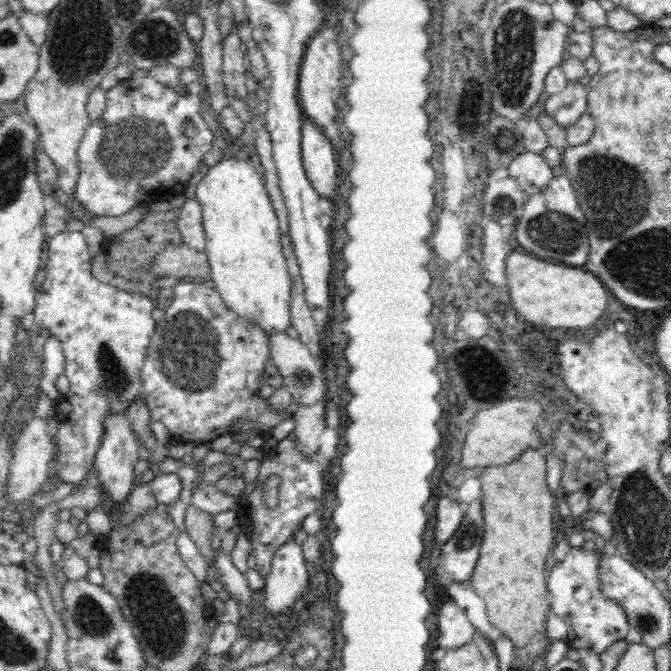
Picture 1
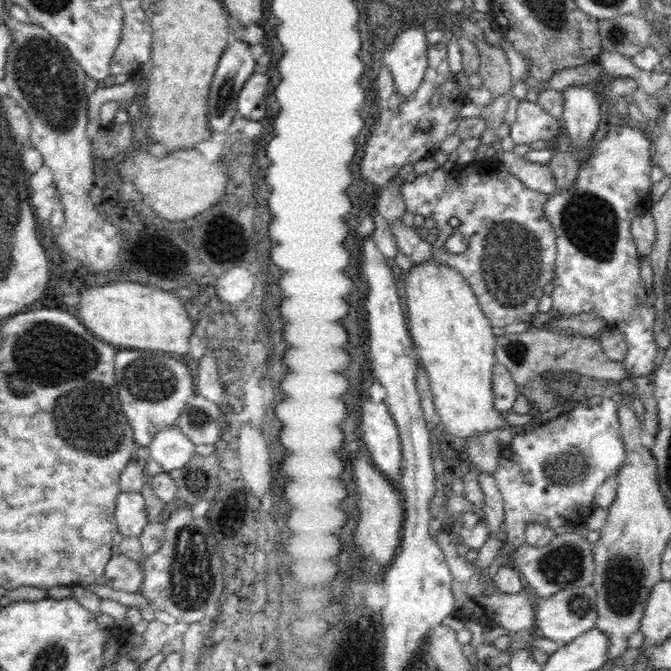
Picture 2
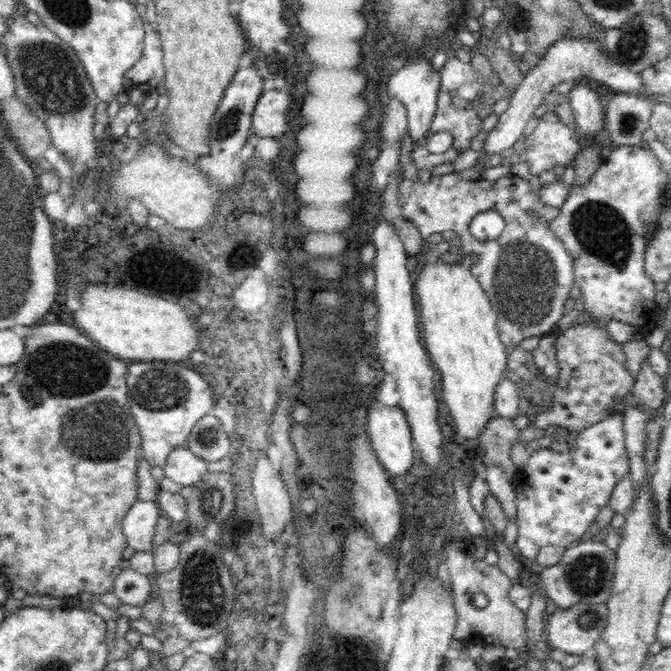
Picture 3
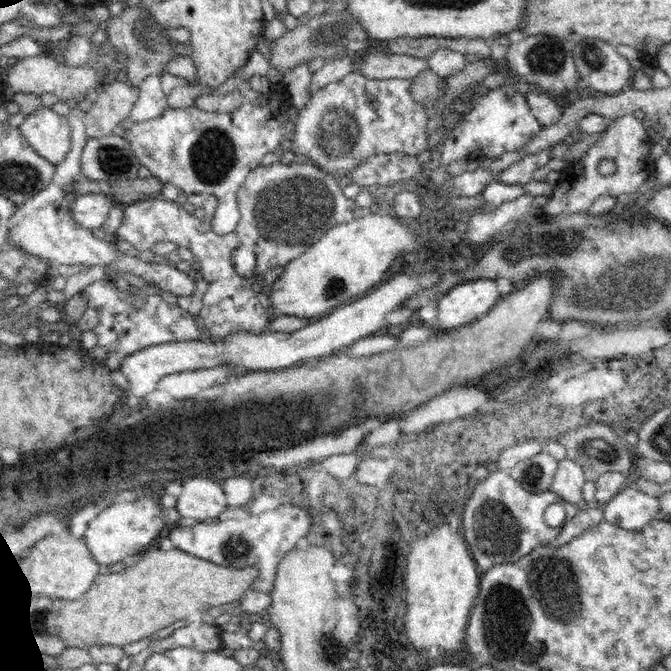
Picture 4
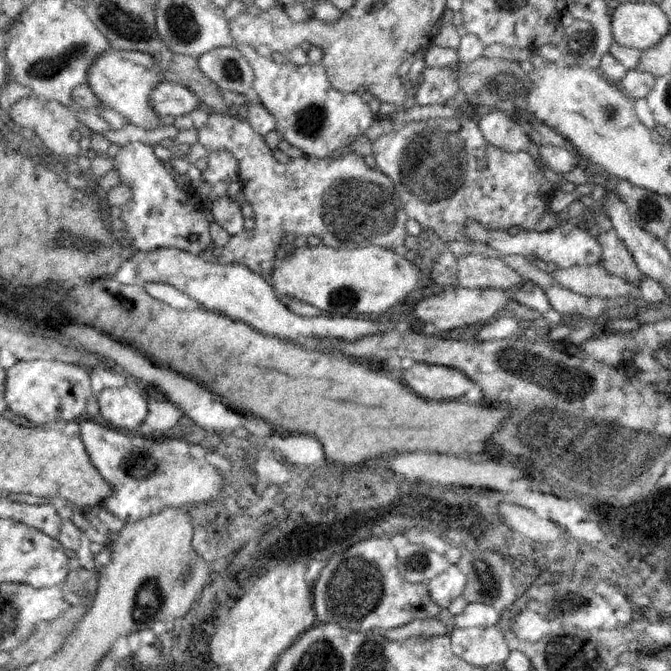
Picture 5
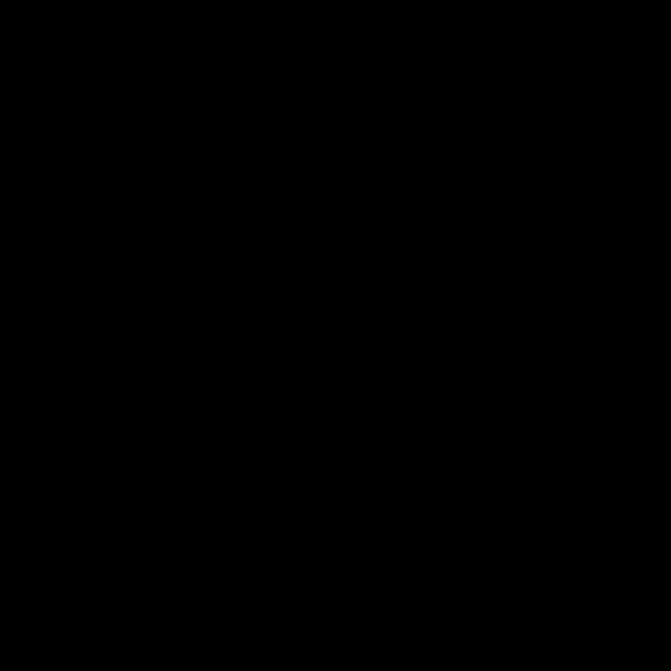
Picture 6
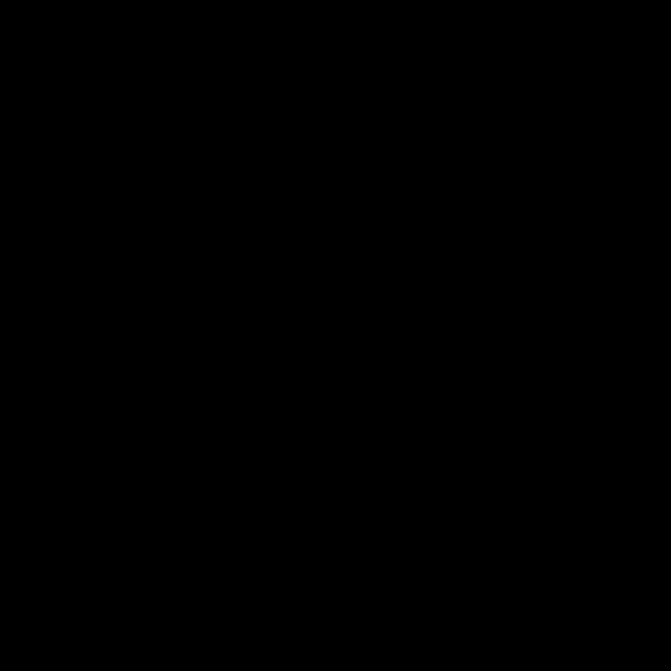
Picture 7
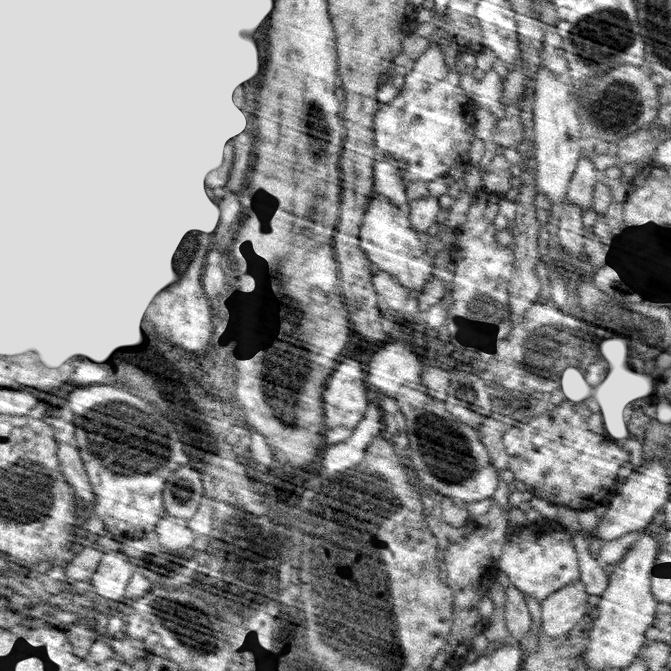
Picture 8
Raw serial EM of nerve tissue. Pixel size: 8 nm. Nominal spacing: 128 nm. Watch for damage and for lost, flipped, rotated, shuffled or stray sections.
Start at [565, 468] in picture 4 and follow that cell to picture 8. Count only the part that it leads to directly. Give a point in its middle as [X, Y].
[175, 534]

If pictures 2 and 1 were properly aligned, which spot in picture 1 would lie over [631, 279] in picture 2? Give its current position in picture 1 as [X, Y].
[70, 331]

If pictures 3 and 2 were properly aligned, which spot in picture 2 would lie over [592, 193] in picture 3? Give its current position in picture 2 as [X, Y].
[577, 176]

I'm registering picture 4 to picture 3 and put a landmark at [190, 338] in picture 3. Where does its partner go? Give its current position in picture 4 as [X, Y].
[438, 516]

